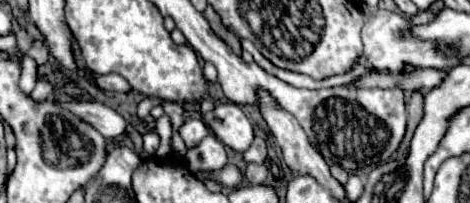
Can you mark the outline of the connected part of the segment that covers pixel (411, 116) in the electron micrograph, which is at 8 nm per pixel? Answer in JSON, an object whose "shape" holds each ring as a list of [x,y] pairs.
{"shape":[[[412,93],[412,97],[410,97],[406,109],[408,109],[408,127],[406,127],[404,141],[402,141],[402,145],[400,145],[402,151],[408,149],[410,139],[412,139],[412,135],[414,135],[414,129],[416,129],[416,125],[418,125],[420,119],[422,119],[422,93]]]}

